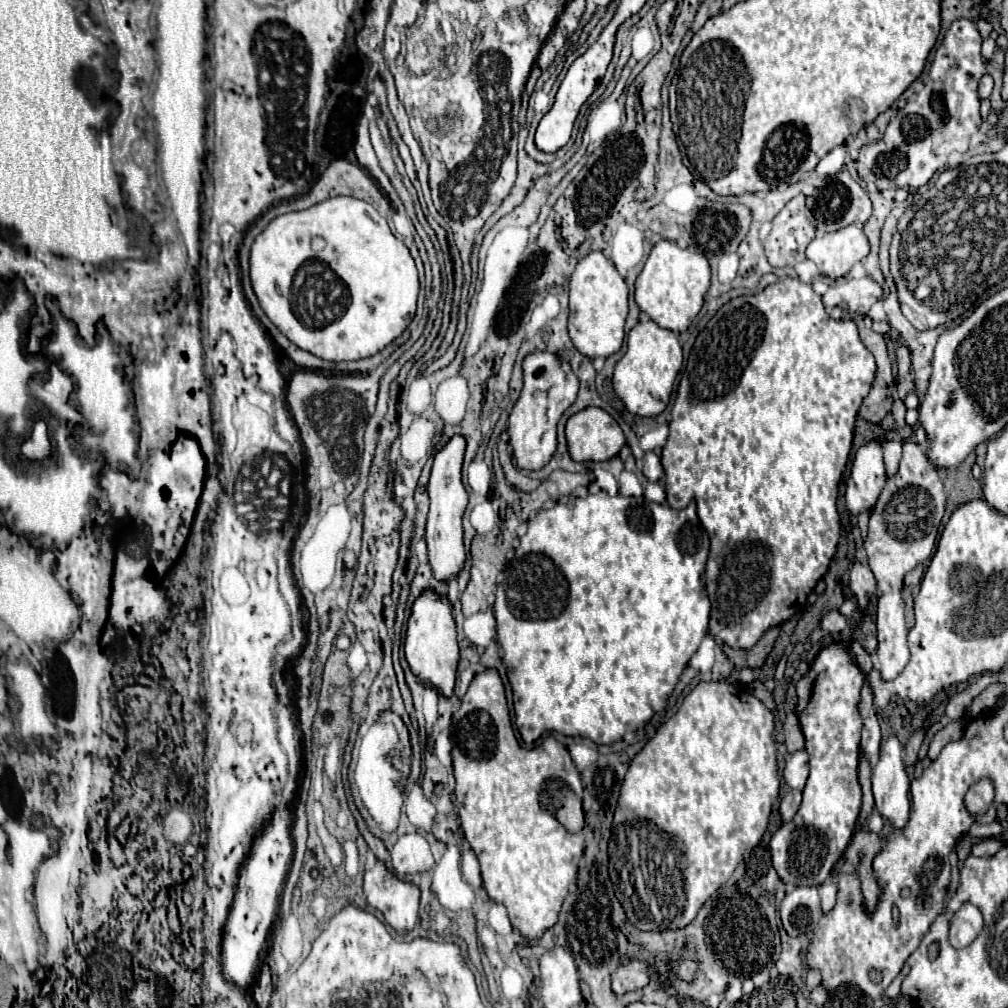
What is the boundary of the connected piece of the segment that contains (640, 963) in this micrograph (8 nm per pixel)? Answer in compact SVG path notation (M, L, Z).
M621 960L619 968L613 974L613 990L617 994L625 994L629 990L641 988L649 982L649 972L647 972L647 962L645 960Z

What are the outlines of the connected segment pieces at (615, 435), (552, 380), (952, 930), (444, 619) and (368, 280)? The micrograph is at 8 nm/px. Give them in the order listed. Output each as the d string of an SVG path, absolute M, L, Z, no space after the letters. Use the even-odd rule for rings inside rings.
M585 408L565 424L569 454L575 462L603 462L625 444L619 424L601 408Z
M535 350L529 356L525 356L523 390L507 422L509 444L513 448L513 458L519 468L541 470L551 460L557 448L557 422L561 414L575 402L577 390L579 390L577 376L573 374L571 366L557 354Z
M965 902L953 916L949 922L949 942L955 948L965 948L969 946L969 942L973 942L973 938L977 938L977 934L981 932L983 926L983 918L981 912Z
M431 588L423 590L415 598L407 622L407 636L403 648L407 662L417 678L421 678L425 684L433 688L439 688L443 696L453 694L457 662L459 662L459 646L457 646L457 630L455 630L455 620L449 600L441 600L441 596Z
M335 196L307 210L273 218L251 246L251 284L269 320L301 350L319 358L341 362L361 360L391 344L413 320L419 280L407 246L397 240L387 220L365 200ZM311 238L325 238L321 252L311 250Z

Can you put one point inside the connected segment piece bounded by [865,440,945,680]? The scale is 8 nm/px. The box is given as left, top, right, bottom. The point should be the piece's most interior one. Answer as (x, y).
(903, 525)

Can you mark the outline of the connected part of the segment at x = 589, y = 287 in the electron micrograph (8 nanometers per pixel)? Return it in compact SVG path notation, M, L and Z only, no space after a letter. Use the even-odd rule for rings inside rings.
M591 252L579 260L575 272L569 278L569 338L573 346L587 358L607 358L619 352L623 344L623 326L627 318L627 284L617 272L615 264L601 252Z

